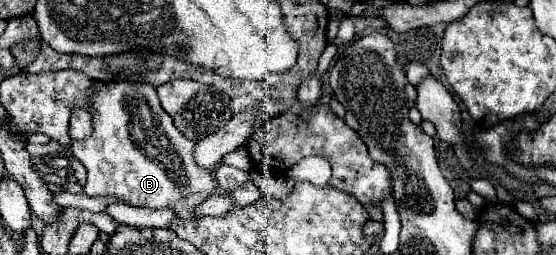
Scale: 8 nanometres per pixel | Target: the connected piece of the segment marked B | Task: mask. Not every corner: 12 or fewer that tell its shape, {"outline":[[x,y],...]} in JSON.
{"outline":[[96,83],[84,193],[194,209],[216,189],[146,83]]}

